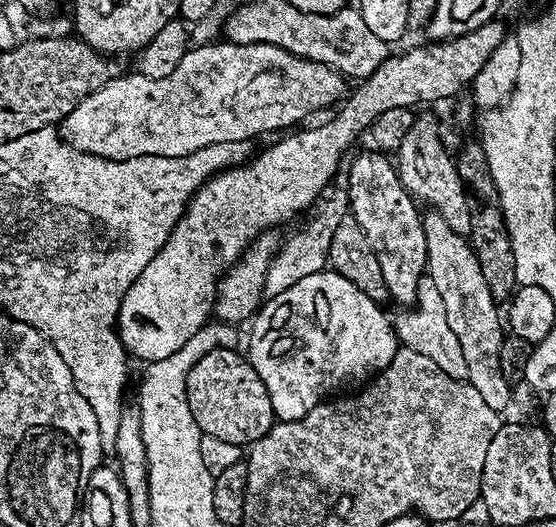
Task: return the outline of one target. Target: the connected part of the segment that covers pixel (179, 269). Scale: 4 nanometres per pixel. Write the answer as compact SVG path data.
M495 19L484 23L476 31L468 31L459 37L453 37L450 41L439 41L437 43L425 43L426 45L418 45L415 49L410 49L407 53L398 53L387 56L384 63L380 63L380 67L376 67L376 71L372 71L372 75L361 78L357 82L358 85L352 92L337 106L336 116L331 121L326 121L323 125L314 125L311 129L299 128L297 131L287 132L285 135L279 136L275 145L270 145L262 154L255 156L253 159L235 165L233 169L223 169L217 173L215 177L211 177L209 181L205 181L198 190L194 192L190 202L186 205L186 210L182 218L176 223L176 227L168 235L168 239L164 243L164 247L152 259L152 263L148 263L148 267L144 267L144 271L140 271L140 275L132 283L132 287L128 287L128 291L124 295L124 299L120 303L120 311L118 312L118 337L122 341L122 346L126 348L127 354L131 358L139 357L142 361L153 363L160 359L168 359L168 355L172 355L172 351L180 351L180 347L184 347L184 343L188 343L188 339L192 339L192 335L196 335L211 320L214 313L214 302L218 296L218 282L225 274L226 270L231 268L242 258L246 251L246 246L254 240L260 233L273 230L274 225L282 225L285 221L293 219L297 213L302 213L306 208L309 210L323 196L318 190L318 137L342 137L342 121L355 121L362 131L369 130L370 125L376 119L376 115L380 115L383 111L388 111L388 107L418 107L421 101L446 101L449 97L457 98L461 89L469 90L474 84L476 75L480 75L480 69L484 67L484 63L488 63L488 59L492 55L492 51L496 51L496 47L500 47L500 43L508 36L508 29L501 25L501 20Z

